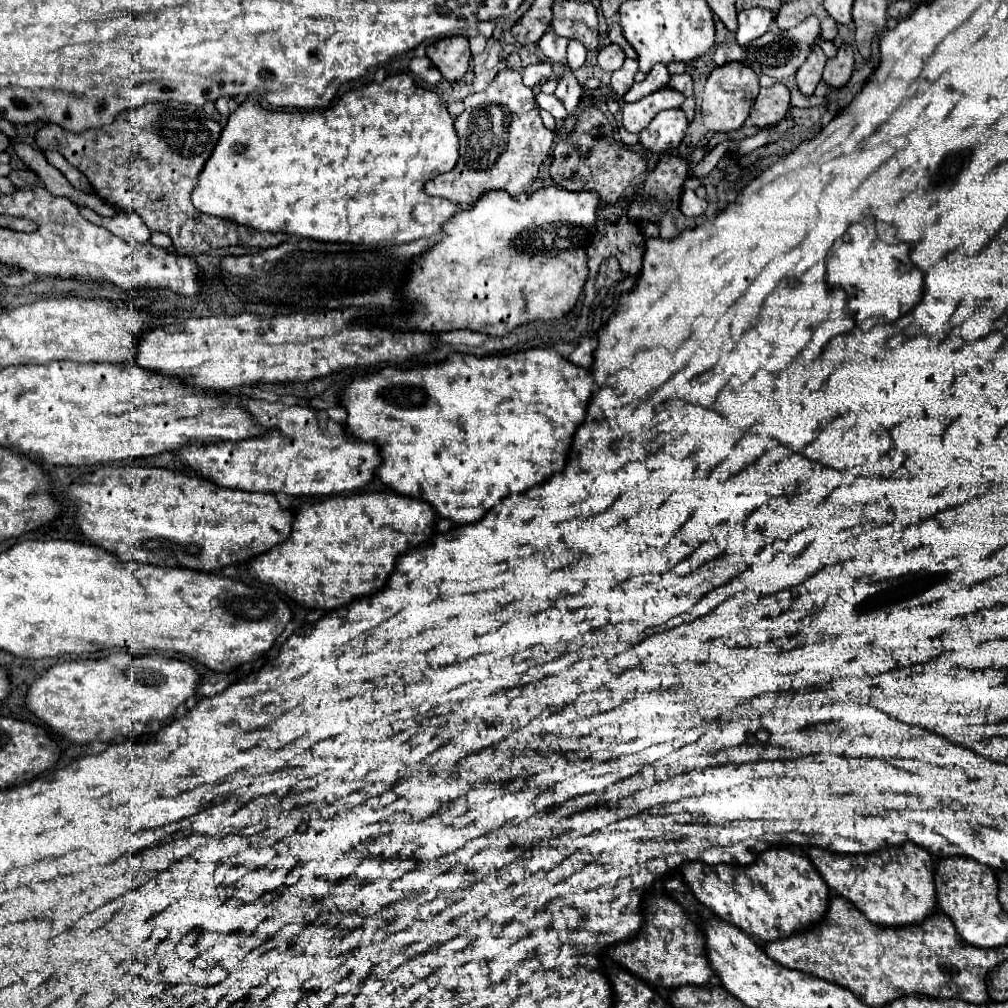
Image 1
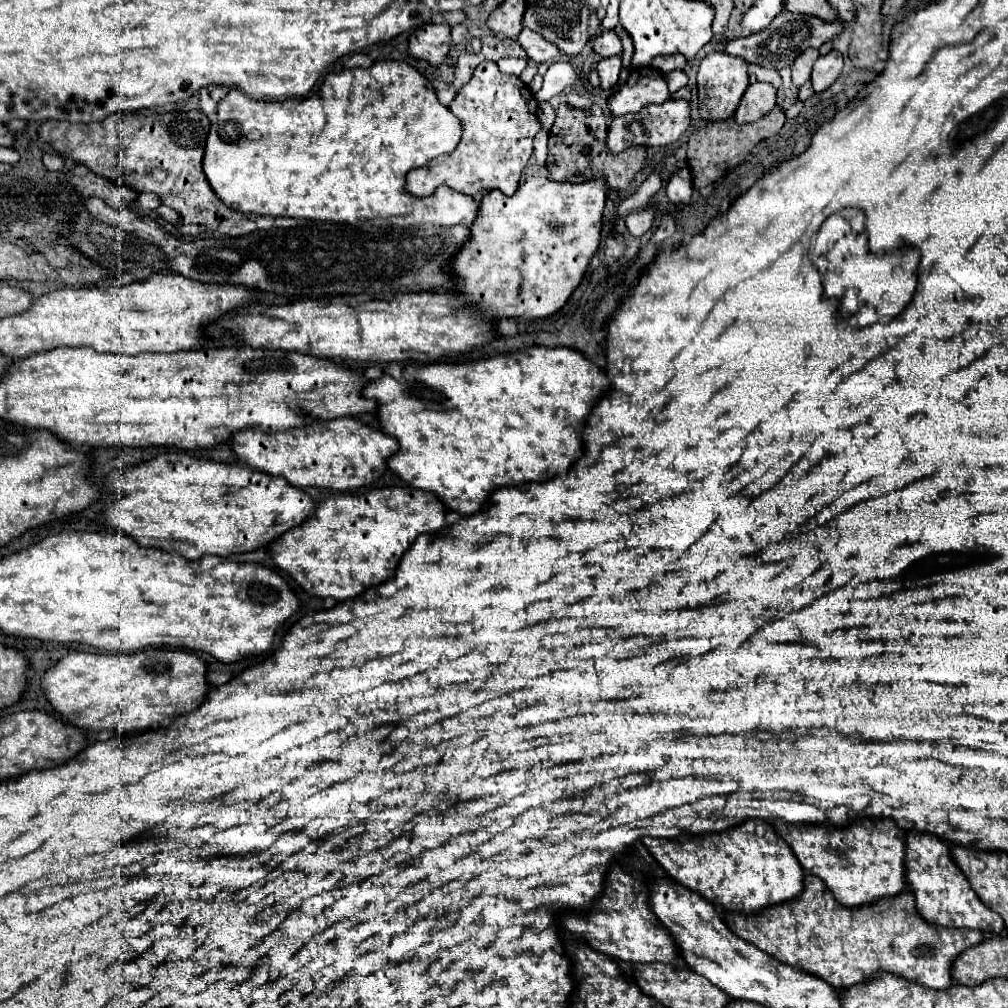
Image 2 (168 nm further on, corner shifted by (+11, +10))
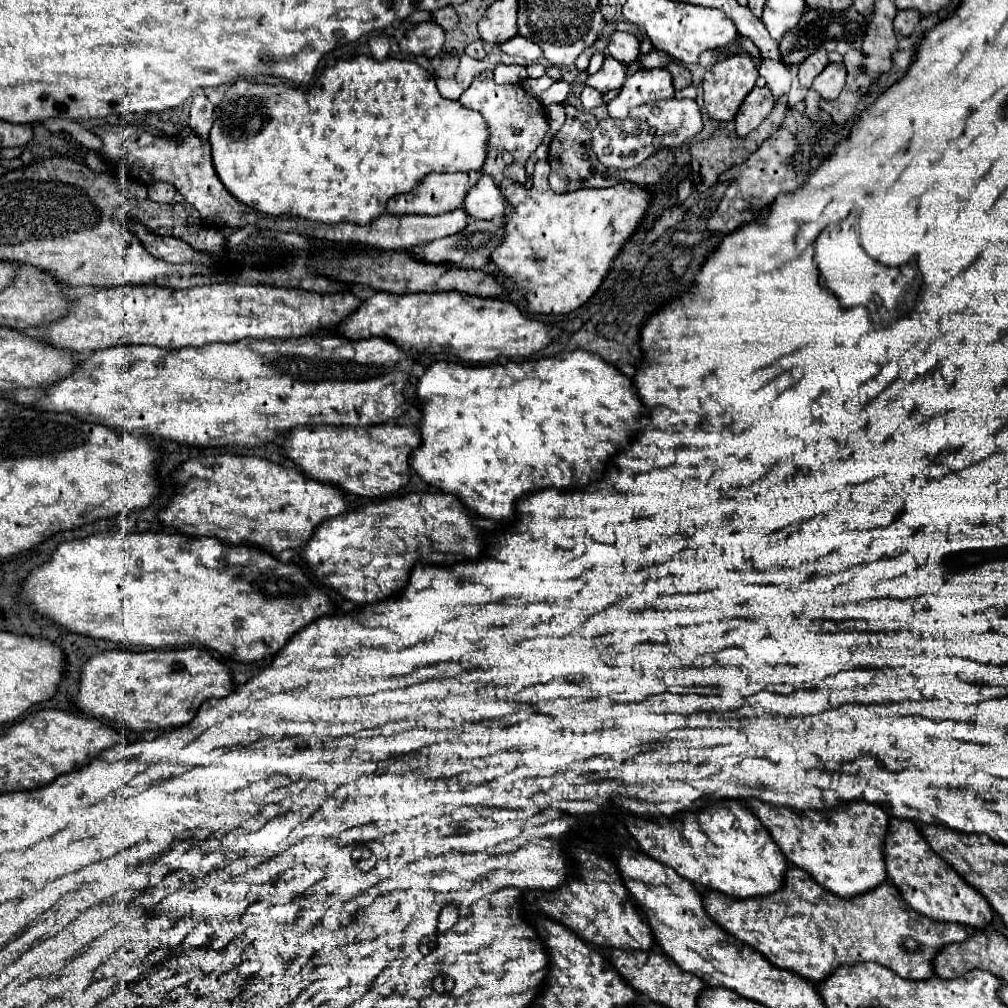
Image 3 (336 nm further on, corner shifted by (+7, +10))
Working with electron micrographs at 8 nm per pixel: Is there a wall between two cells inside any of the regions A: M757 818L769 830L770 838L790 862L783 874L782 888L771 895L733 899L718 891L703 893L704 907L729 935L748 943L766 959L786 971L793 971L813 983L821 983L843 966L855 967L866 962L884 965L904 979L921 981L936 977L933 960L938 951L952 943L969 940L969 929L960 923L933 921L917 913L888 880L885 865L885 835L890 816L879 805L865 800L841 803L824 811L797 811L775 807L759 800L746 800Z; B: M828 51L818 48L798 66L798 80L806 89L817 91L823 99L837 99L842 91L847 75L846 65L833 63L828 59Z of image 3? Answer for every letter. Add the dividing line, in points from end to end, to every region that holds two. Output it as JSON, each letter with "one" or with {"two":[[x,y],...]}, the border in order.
{"A":{"two":[[790,864],[798,866],[823,887],[842,897],[860,894],[887,880]]},"B":{"two":[[829,62],[814,77],[810,87]]}}

